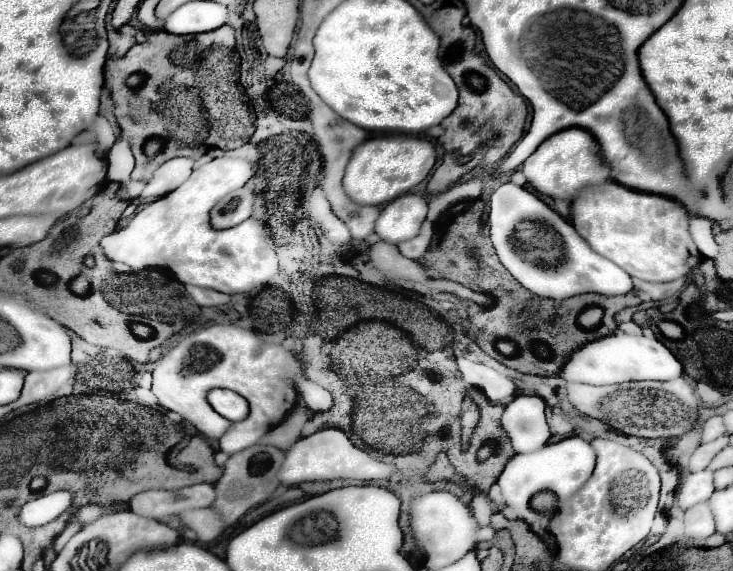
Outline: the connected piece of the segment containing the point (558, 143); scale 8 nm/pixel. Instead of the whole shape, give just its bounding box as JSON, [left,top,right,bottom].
[523,127,609,199]

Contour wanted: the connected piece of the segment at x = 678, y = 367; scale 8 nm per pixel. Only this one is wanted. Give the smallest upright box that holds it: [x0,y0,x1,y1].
[559,331,683,385]

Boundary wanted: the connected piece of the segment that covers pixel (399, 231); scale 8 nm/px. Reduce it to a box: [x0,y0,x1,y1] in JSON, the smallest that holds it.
[375,193,427,243]

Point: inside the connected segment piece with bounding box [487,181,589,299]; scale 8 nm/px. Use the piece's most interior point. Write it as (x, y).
(513, 210)

